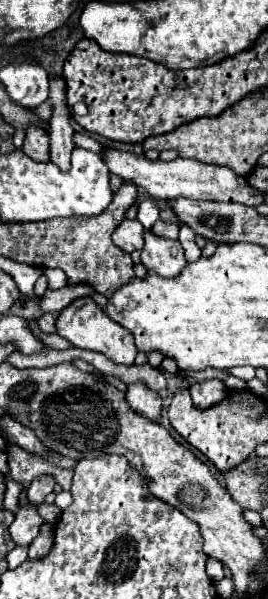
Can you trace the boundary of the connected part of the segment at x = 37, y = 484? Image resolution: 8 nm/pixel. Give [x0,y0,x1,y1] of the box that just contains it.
[28,476,54,504]

